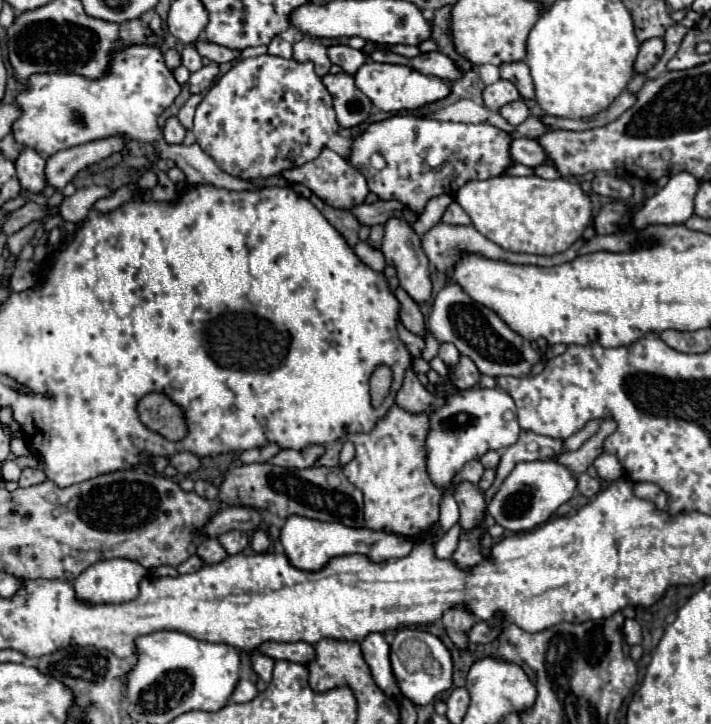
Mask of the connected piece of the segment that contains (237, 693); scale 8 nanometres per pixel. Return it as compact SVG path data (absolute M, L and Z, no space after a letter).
M240 672L240 680L232 692L232 702L250 702L258 694L256 686L250 682L248 672Z

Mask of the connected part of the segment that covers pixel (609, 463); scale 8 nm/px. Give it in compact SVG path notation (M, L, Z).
M602 452L602 454L592 462L592 466L596 468L598 478L602 478L602 480L606 480L606 482L614 482L614 480L618 480L618 478L624 476L622 466L618 464L618 460L616 460L612 454L608 454L608 452Z

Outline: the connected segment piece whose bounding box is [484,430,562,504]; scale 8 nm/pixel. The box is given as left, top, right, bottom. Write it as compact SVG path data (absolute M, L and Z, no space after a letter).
M520 432L518 440L504 448L500 454L500 462L496 466L496 478L492 486L484 492L486 504L492 500L492 496L498 492L504 478L514 470L518 462L532 462L532 460L552 460L562 452L562 440L554 440L550 436L540 436L534 432Z

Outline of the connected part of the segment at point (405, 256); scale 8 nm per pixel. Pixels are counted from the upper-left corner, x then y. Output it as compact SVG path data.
M388 220L386 222L382 252L386 256L386 262L396 266L400 286L412 296L412 300L414 302L426 302L430 298L430 294L432 294L430 262L426 260L426 254L420 248L420 236L414 234L414 230L412 230L412 226L408 222L404 222L404 220Z

